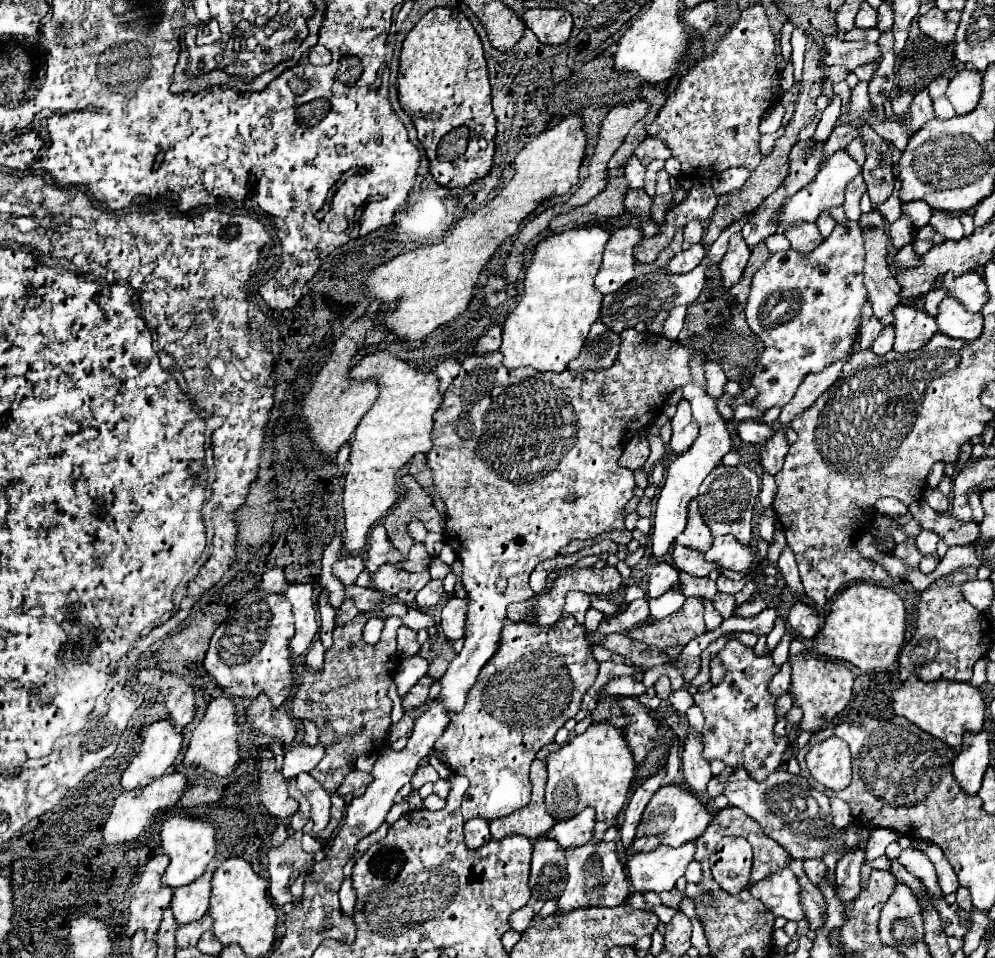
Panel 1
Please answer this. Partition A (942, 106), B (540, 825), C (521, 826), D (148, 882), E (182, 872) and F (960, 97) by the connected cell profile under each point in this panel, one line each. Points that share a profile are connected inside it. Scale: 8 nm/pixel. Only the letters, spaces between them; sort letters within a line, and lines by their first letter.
A
B C
D
E
F

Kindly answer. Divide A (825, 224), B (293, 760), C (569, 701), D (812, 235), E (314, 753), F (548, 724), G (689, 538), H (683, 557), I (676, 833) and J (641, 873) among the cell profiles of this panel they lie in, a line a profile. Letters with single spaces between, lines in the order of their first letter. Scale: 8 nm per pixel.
A
B E
C F
D
G
H
I
J

